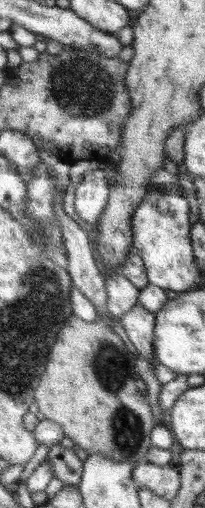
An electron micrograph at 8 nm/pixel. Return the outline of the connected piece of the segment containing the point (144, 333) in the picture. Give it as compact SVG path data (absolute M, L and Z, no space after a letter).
M137 304L120 320L129 340L135 346L137 354L149 361L150 364L155 361L154 326L156 325L156 316L154 313Z

